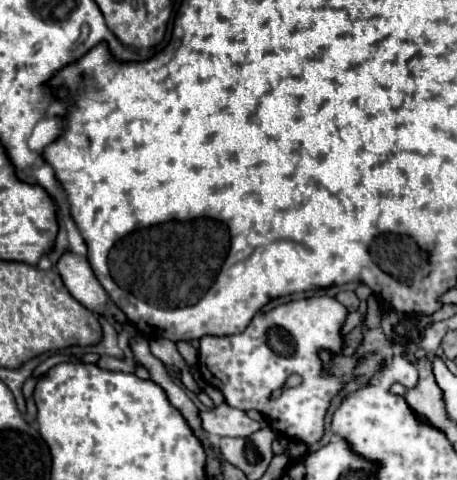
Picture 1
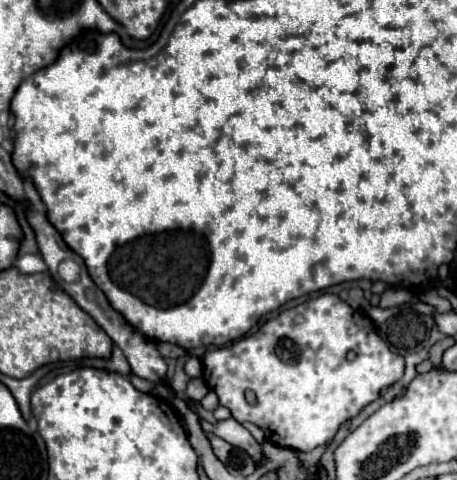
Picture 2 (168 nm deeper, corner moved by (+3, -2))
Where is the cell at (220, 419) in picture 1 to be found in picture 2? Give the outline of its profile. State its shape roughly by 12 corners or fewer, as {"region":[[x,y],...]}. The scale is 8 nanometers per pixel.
{"region":[[233,417],[202,429],[263,461],[261,445]]}

